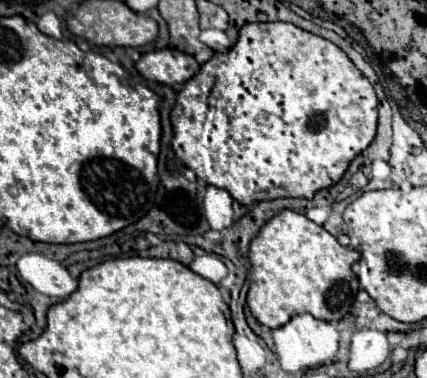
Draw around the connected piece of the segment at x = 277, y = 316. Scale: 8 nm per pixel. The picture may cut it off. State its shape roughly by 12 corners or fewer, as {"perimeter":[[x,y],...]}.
{"perimeter":[[283,209],[249,247],[261,325],[339,321],[361,255]]}

